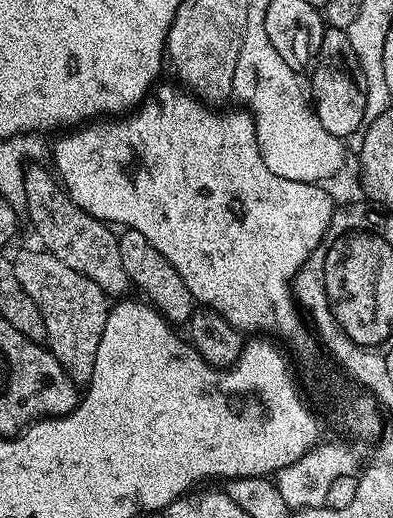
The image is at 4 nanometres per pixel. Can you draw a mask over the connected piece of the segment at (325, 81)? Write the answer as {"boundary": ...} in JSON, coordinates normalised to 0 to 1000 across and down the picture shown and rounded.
{"boundary":[[[822,56],[796,135],[799,145],[791,147],[789,158],[784,151],[784,181],[814,239],[824,239],[824,247],[835,247],[835,255],[845,255],[850,266],[888,270],[901,257],[903,264],[926,243],[931,156],[926,139],[916,139],[916,116],[906,116],[906,100],[885,79],[880,60]]]}

